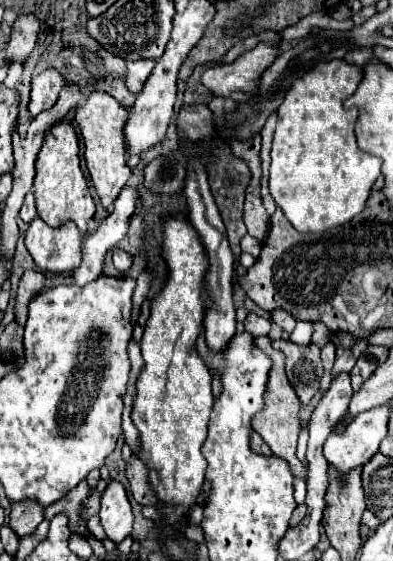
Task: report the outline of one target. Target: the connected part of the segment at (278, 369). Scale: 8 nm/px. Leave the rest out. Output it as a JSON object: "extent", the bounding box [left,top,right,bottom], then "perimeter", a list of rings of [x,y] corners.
{"extent":[252,337,306,479],"perimeter":[[[256,337],[254,339],[256,347],[262,349],[266,355],[270,355],[272,359],[272,367],[270,367],[270,373],[268,373],[268,385],[266,385],[266,393],[264,393],[264,407],[260,413],[256,413],[252,417],[252,427],[254,431],[258,431],[258,435],[270,445],[270,449],[274,451],[274,455],[282,457],[288,461],[290,469],[294,475],[298,477],[304,477],[306,479],[306,469],[304,465],[298,461],[296,457],[296,443],[298,443],[298,411],[300,411],[300,401],[296,399],[296,393],[292,391],[288,379],[286,379],[286,373],[284,373],[284,355],[276,349],[270,347],[270,339],[268,337]]]}

